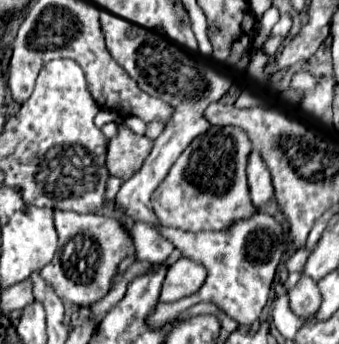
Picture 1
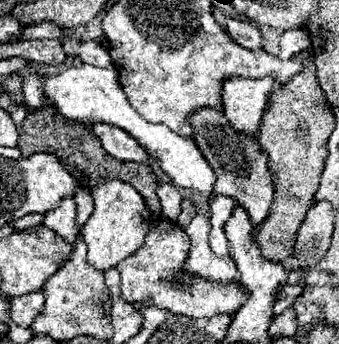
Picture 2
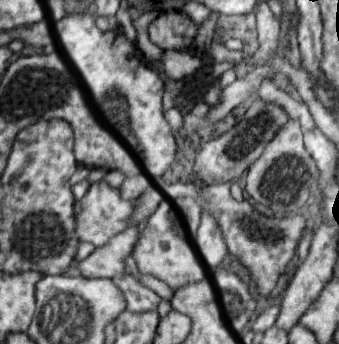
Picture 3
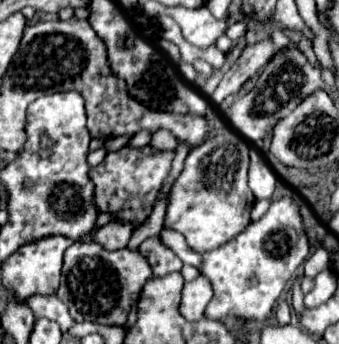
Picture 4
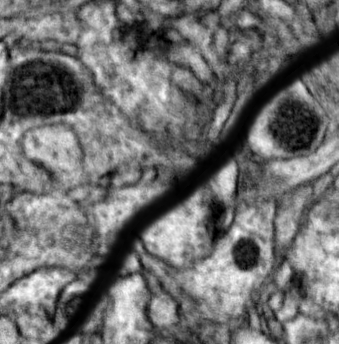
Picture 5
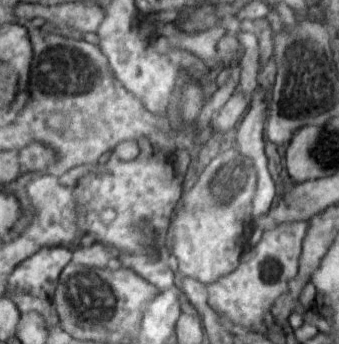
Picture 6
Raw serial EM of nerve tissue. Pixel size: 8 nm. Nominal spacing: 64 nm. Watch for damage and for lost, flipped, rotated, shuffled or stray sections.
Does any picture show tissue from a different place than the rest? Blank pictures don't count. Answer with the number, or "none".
2

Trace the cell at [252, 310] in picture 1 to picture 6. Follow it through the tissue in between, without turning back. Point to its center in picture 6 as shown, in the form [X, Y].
[241, 299]

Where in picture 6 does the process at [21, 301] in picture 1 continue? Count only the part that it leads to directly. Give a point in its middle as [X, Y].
[3, 318]

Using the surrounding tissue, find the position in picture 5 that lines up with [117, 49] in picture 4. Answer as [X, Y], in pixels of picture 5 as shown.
[104, 85]

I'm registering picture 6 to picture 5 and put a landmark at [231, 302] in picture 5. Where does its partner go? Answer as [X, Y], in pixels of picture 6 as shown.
[251, 316]

